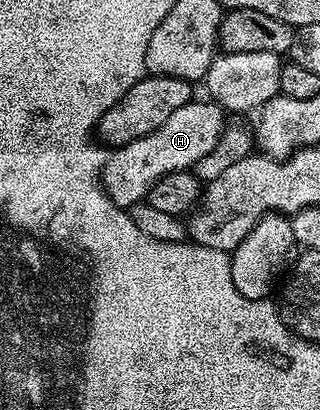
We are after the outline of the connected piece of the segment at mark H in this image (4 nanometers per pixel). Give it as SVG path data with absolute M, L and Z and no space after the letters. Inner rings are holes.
M193 98L186 106L174 110L174 114L170 114L170 118L166 118L158 130L108 152L100 182L104 185L105 194L117 206L127 210L133 204L141 203L163 176L195 169L199 160L206 158L206 154L216 148L218 138L224 132L226 113L219 104L204 100Z

